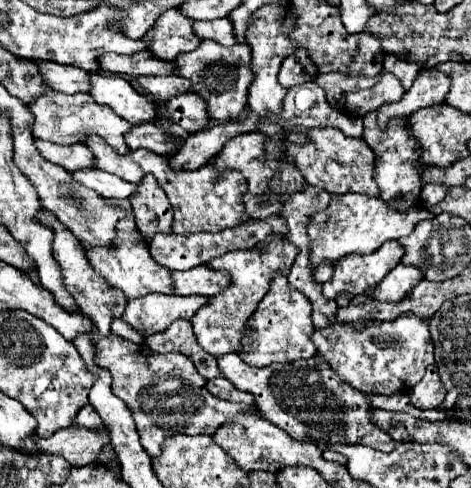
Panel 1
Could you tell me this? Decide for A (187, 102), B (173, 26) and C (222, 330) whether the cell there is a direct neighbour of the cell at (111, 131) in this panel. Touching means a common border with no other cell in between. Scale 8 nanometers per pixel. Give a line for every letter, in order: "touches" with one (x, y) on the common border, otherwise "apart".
A: apart
B: apart
C: apart

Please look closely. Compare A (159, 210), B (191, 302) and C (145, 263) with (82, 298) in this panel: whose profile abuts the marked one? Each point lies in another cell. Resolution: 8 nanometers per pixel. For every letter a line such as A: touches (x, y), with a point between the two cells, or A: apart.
A: apart
B: touches (125, 308)
C: touches (102, 275)

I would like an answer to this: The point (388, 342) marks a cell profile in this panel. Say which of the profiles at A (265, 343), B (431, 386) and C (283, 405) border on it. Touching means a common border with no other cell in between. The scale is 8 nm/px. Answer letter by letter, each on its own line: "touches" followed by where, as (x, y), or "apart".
A: touches (312, 341)
B: touches (421, 378)
C: touches (338, 374)

